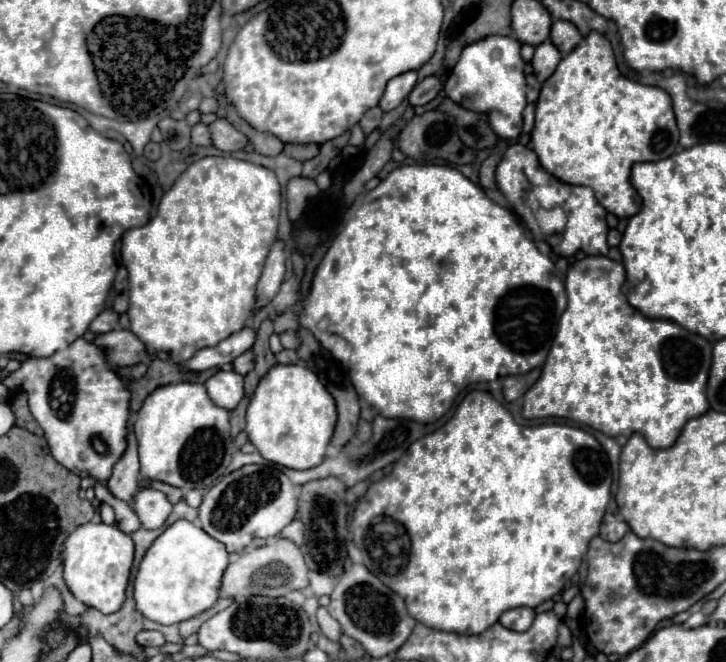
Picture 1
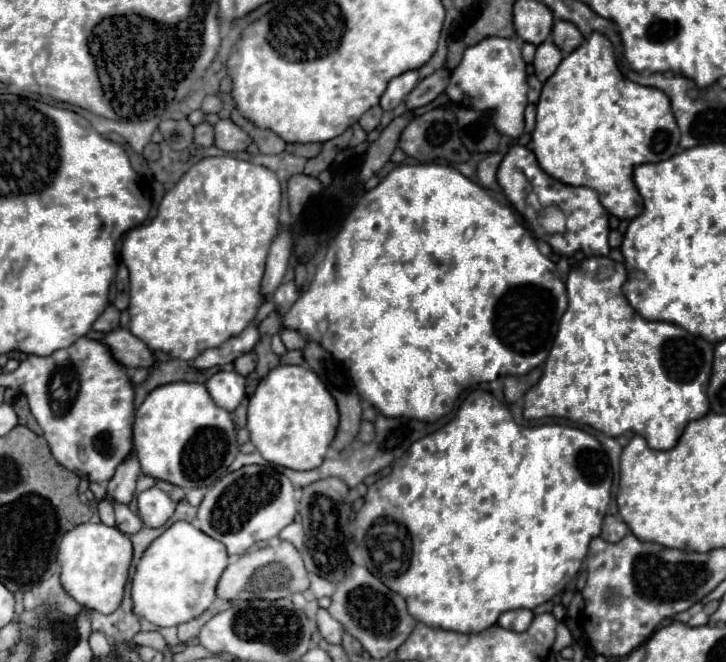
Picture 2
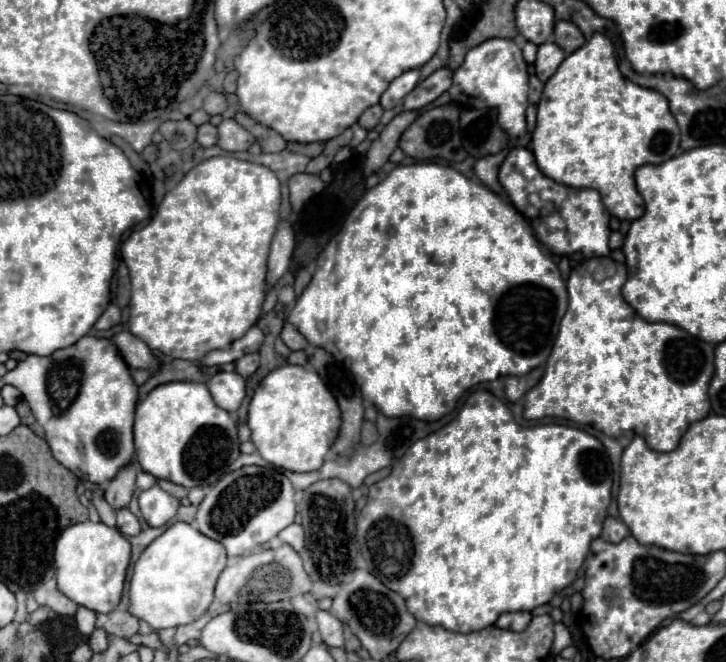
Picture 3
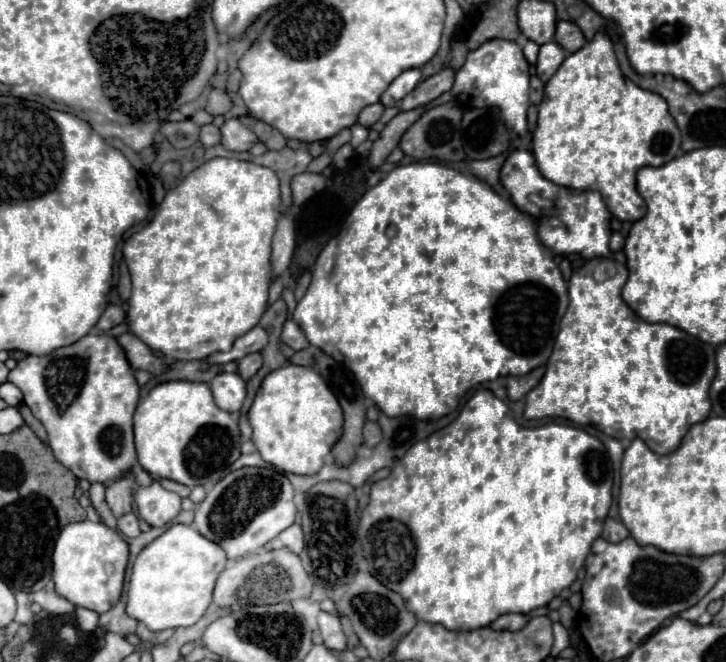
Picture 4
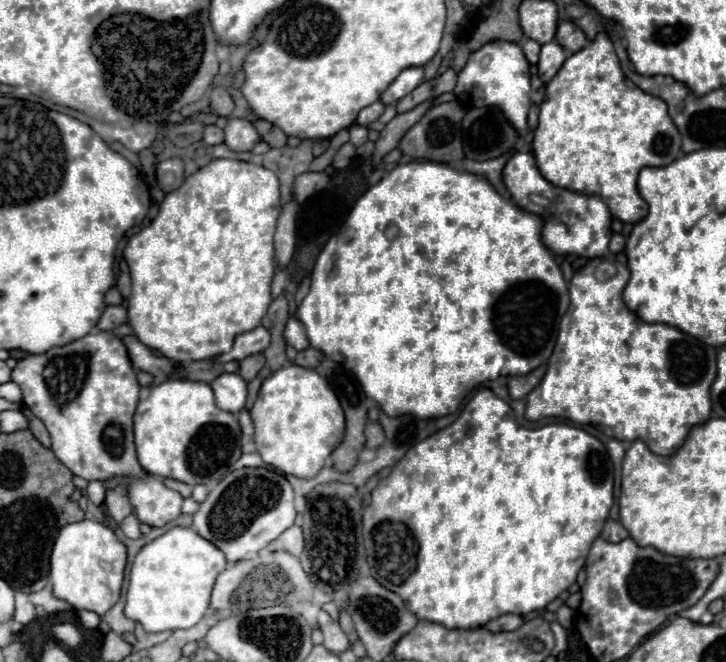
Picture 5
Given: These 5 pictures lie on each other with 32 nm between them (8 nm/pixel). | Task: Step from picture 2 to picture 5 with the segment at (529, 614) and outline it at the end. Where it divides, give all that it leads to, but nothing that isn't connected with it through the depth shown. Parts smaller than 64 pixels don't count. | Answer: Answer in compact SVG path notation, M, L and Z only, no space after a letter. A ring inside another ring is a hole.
M504 614L504 616L488 622L486 628L492 630L492 632L502 632L502 630L516 630L522 624L524 624L524 618L522 616L518 616L518 614Z

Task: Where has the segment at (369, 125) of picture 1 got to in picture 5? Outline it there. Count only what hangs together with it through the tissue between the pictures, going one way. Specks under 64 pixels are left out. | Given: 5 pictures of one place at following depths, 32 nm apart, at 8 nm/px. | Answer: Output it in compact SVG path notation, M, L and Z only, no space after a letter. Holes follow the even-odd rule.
M374 102L374 104L366 106L366 108L358 114L358 120L356 120L356 122L362 124L362 126L368 126L368 124L376 122L382 112L384 112L384 104L382 104L382 102Z

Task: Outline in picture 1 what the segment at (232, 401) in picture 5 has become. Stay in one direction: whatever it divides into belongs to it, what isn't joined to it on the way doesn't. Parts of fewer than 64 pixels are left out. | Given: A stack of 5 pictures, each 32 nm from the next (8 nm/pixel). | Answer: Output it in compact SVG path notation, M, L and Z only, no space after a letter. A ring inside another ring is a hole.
M218 370L212 378L206 380L204 386L208 390L210 400L216 406L226 408L226 410L232 410L232 408L236 408L236 404L244 396L242 384L244 384L244 378L238 372L234 372L234 370L230 370L230 372Z

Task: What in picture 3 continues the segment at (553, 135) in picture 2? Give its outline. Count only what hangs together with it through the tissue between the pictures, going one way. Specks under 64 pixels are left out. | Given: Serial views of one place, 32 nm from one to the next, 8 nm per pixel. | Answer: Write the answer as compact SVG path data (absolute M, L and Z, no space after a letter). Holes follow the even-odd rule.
M594 32L584 46L562 60L556 74L544 84L544 92L538 102L538 122L532 134L532 152L538 168L548 178L572 188L598 190L612 216L620 220L636 220L644 214L644 200L636 190L634 170L644 164L660 164L676 156L680 152L680 128L668 108L666 96L626 80L618 70L610 38Z

